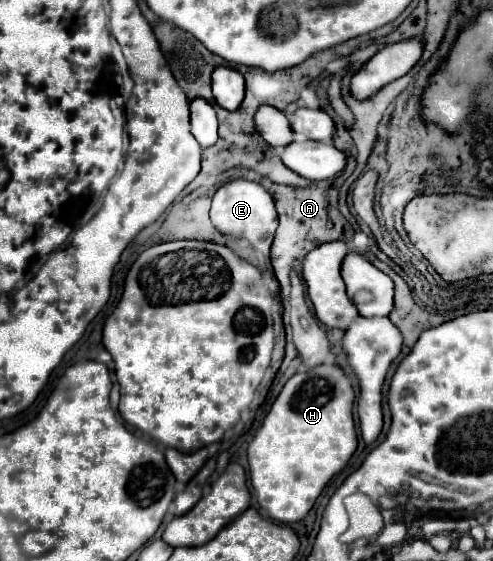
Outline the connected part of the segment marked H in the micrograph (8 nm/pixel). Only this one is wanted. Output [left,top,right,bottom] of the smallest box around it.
[247,365,357,523]

